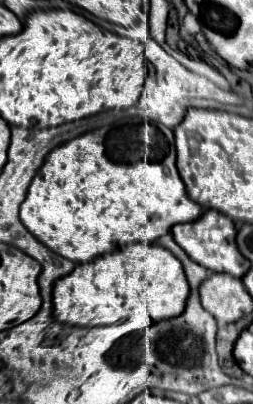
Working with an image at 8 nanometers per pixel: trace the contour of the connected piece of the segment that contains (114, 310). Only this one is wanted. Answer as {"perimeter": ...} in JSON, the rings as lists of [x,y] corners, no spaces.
{"perimeter":[[[133,243],[115,253],[101,255],[91,263],[74,263],[75,267],[69,275],[61,277],[53,289],[53,305],[55,305],[55,319],[75,327],[103,327],[113,325],[127,319],[135,311],[147,311],[151,319],[157,323],[161,319],[179,317],[185,311],[185,303],[189,297],[189,285],[183,271],[181,261],[171,255],[159,243]]]}

